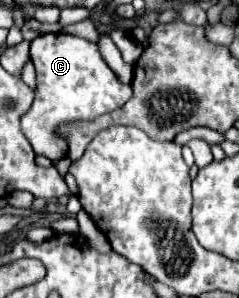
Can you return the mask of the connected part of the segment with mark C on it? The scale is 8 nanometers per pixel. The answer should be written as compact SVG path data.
M65 32L37 36L31 42L31 62L35 64L35 70L37 70L37 92L35 92L35 100L33 100L31 108L21 116L21 130L23 130L25 138L29 140L29 144L33 146L35 154L43 154L53 162L57 162L65 154L65 138L55 134L55 130L59 126L71 124L77 120L91 122L91 120L99 118L101 114L109 114L109 112L121 108L131 98L131 86L121 84L115 78L115 74L111 72L111 68L105 64L97 44L93 44L81 36L73 36L73 34L65 34Z

